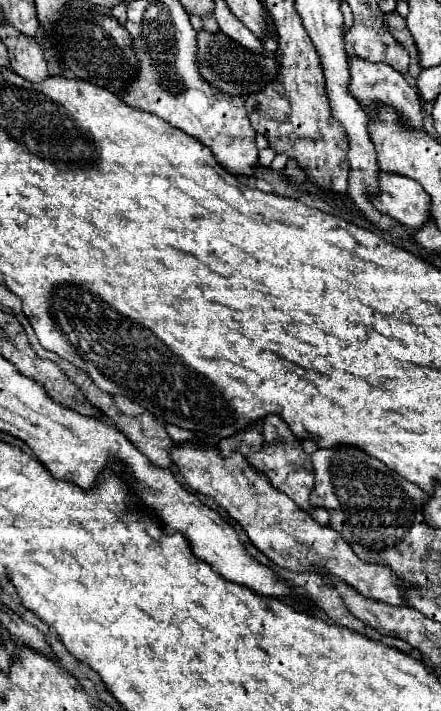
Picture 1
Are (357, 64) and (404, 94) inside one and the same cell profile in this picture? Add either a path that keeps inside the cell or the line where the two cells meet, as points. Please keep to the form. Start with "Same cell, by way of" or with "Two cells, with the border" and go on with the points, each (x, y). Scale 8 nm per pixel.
Same cell, by way of (366, 90), (374, 93), (393, 90)

